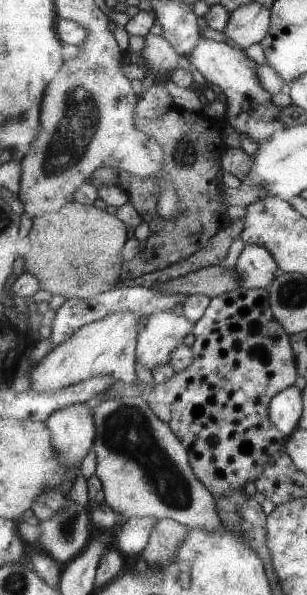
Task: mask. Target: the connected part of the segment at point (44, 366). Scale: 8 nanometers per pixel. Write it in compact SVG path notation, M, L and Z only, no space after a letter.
M133 311L113 313L86 324L71 338L51 350L34 368L29 381L36 391L54 391L84 380L113 375L117 381L137 382L136 348L138 345L138 318Z

